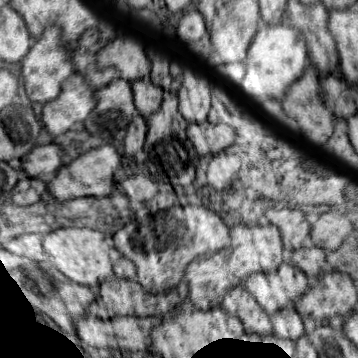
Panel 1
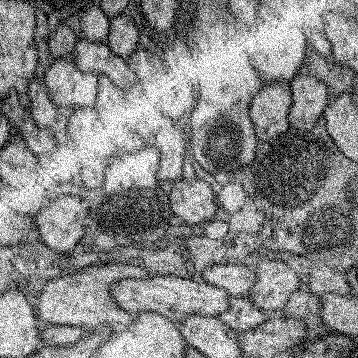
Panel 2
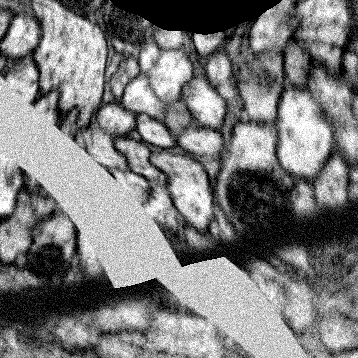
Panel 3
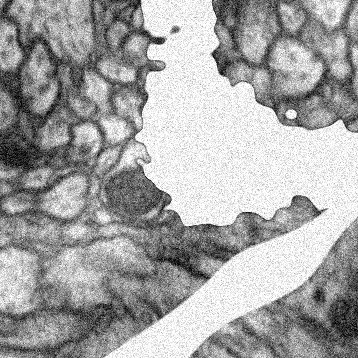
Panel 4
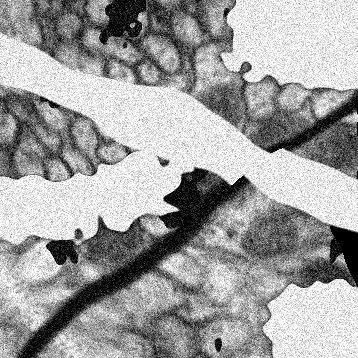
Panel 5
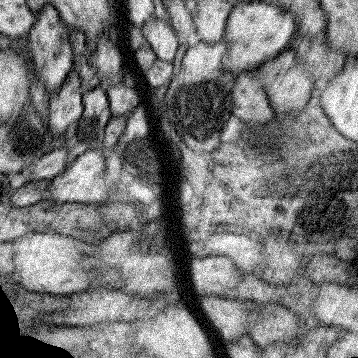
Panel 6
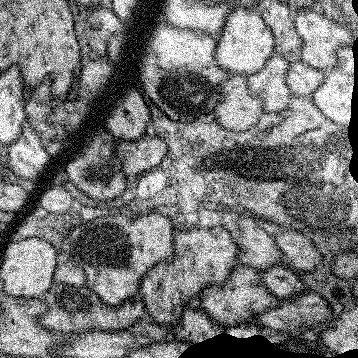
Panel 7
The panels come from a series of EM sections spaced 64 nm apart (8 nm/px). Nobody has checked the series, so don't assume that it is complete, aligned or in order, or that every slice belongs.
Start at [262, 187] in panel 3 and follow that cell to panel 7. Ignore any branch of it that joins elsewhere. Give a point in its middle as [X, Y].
[181, 80]

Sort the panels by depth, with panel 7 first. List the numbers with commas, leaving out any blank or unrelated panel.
7, 3, 1, 6, 4, 5, 2

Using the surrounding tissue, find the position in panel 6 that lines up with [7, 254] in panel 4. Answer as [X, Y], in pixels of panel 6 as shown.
[27, 241]

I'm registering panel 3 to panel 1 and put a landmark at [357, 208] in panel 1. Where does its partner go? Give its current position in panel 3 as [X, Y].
[318, 283]

